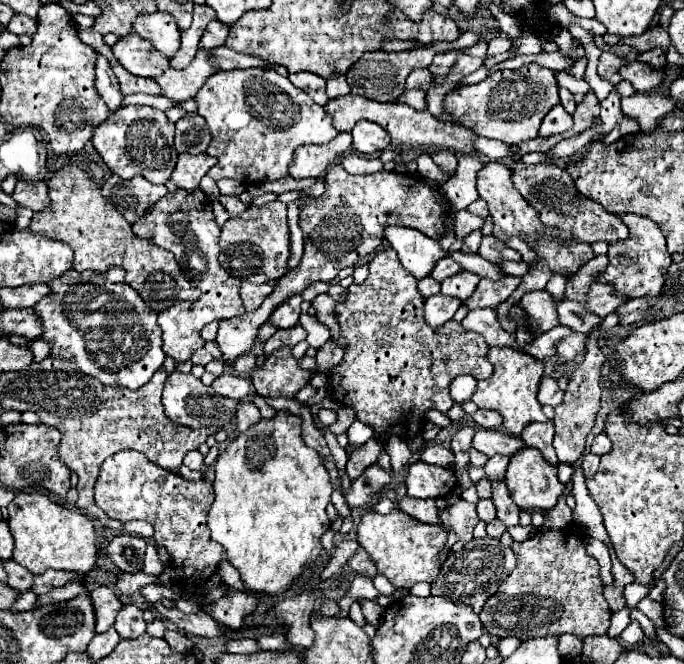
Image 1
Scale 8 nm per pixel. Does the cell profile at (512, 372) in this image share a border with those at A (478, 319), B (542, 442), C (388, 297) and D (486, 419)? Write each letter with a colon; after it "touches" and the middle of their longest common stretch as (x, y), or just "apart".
A: touches (503, 346)
B: touches (530, 422)
C: touches (491, 366)
D: touches (497, 412)

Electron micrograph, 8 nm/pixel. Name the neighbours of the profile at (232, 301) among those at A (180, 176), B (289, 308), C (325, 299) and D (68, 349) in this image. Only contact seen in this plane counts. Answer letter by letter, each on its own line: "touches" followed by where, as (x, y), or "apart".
A: touches (186, 190)
B: apart
C: apart
D: touches (161, 335)

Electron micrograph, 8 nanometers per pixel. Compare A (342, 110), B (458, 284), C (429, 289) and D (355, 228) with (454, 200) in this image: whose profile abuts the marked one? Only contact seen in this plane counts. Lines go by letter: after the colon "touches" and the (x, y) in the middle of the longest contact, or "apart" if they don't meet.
A: touches (467, 154)
B: apart
C: apart
D: touches (443, 198)

